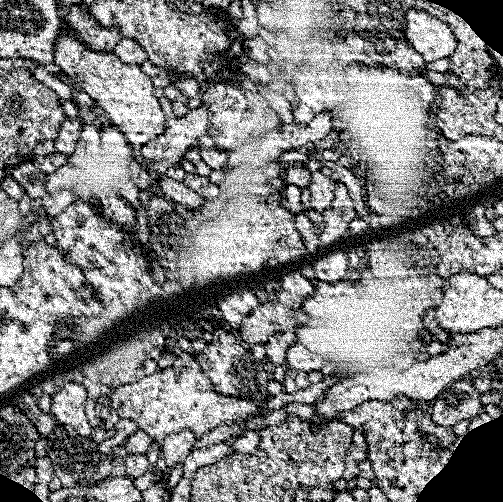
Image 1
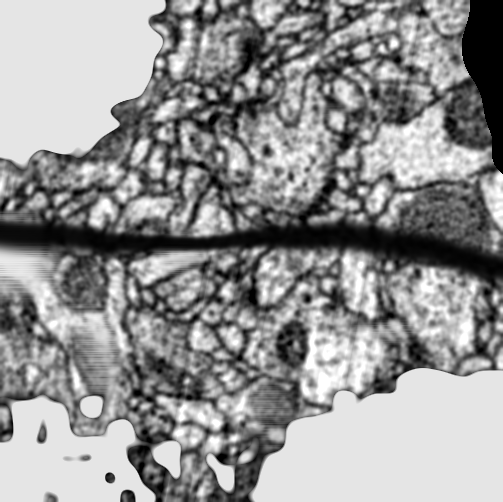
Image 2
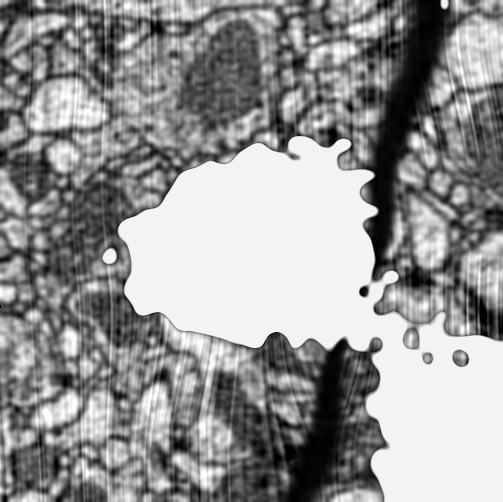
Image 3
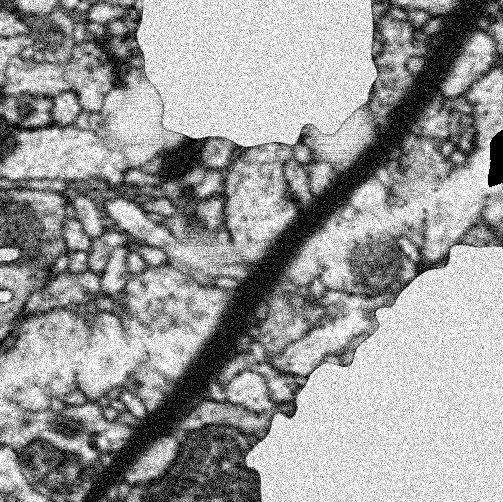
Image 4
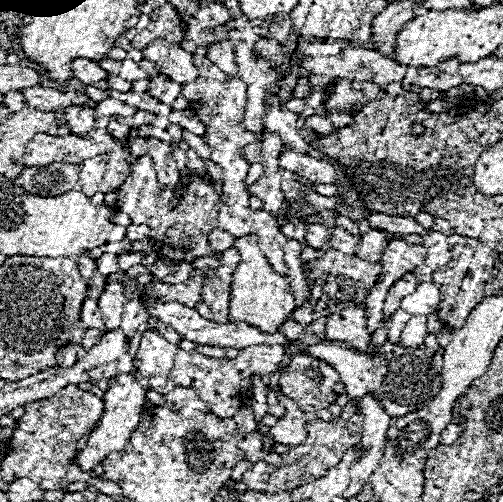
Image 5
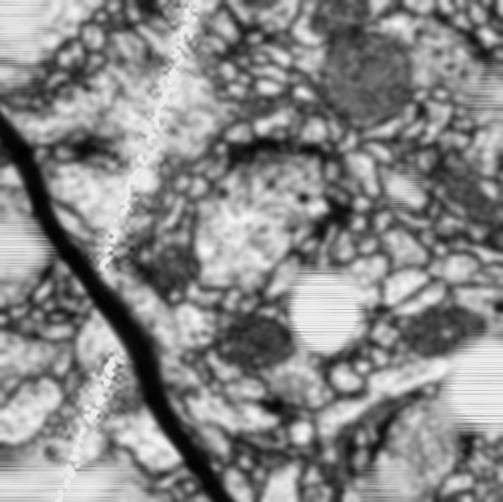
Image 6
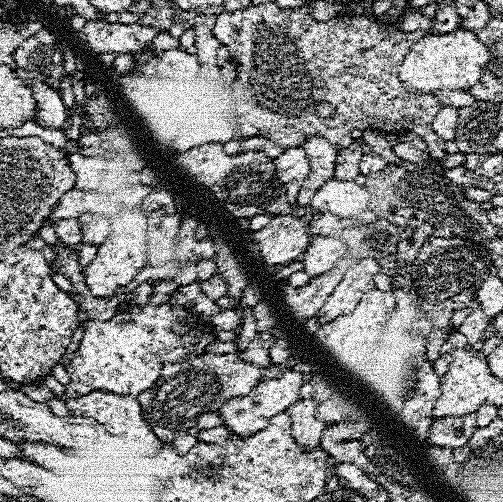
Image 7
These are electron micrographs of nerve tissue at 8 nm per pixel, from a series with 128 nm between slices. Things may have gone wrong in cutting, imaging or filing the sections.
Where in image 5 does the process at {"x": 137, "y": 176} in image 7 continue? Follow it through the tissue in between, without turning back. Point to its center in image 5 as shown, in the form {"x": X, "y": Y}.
{"x": 189, "y": 293}

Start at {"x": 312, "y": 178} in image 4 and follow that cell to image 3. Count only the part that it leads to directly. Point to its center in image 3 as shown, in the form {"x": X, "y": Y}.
{"x": 293, "y": 102}

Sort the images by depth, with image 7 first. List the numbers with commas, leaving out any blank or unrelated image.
7, 3, 2, 5, 4, 1, 6

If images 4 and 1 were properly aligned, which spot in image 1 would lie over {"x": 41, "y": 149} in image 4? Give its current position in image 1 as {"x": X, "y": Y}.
{"x": 100, "y": 58}

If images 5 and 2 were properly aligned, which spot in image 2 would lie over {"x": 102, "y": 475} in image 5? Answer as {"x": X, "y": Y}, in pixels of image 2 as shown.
{"x": 392, "y": 362}

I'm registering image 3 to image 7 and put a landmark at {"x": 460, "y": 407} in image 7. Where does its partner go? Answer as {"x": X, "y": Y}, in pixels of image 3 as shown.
{"x": 108, "y": 432}

